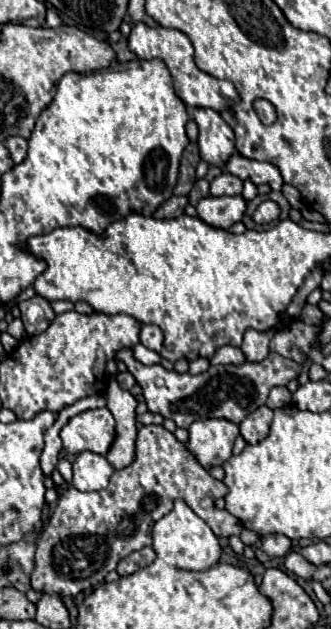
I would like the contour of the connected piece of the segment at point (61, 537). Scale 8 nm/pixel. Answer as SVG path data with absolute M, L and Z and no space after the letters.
M145 425L137 435L135 461L115 471L107 489L81 493L69 485L69 489L59 495L49 525L37 541L31 587L41 593L71 597L99 587L121 559L153 543L149 537L151 525L171 511L175 499L183 499L215 535L239 535L243 529L241 521L229 515L229 511L215 507L215 501L225 497L227 491L225 483L213 479L173 433L163 425Z

